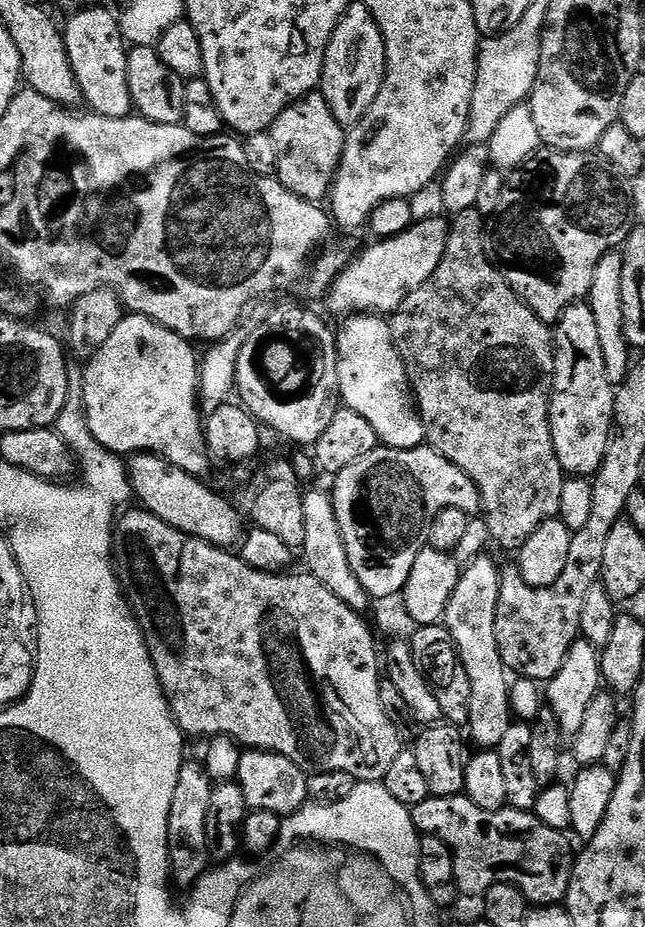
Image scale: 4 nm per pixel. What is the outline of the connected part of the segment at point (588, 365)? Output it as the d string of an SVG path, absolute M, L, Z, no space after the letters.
M591 303L571 304L564 311L554 328L554 347L556 349L556 377L552 387L552 405L550 406L554 450L558 454L558 462L569 477L592 478L604 465L604 455L608 452L608 446L614 435L617 389L606 374L606 358L602 358L602 341L598 338L598 325L594 322L594 310Z

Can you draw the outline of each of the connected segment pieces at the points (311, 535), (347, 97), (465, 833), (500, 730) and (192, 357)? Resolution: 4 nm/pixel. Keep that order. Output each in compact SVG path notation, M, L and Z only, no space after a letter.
M327 491L304 492L304 521L306 542L302 555L308 559L307 571L314 578L318 578L318 582L322 582L326 590L333 592L342 602L346 602L346 606L361 614L367 613L370 608L370 597L350 566L350 558L346 554L346 542L342 542L336 511L332 505L331 495Z
M362 2L349 3L328 43L318 85L339 124L355 126L368 113L384 85L385 64L386 50L378 22Z
M463 794L459 796L433 796L422 801L418 806L410 809L412 821L417 833L433 836L452 851L454 857L454 870L456 881L461 893L466 897L483 897L490 886L499 884L513 884L519 888L524 897L536 906L556 906L567 897L568 887L572 881L572 869L574 867L574 851L568 845L568 840L563 831L551 828L540 821L535 811L523 812L517 808L504 807L497 812L482 810L482 806L474 806L470 798Z
M491 555L480 556L460 573L458 586L450 594L450 602L444 611L443 627L454 638L466 678L470 678L470 714L466 725L467 735L480 750L495 750L502 742L506 730L514 723L512 710L512 684L510 671L503 664L495 638L495 619L498 611L498 596L501 565L496 565Z
M125 315L114 334L83 369L84 413L90 434L117 454L155 454L197 478L207 477L210 457L204 447L198 403L200 360L189 341L148 316Z

